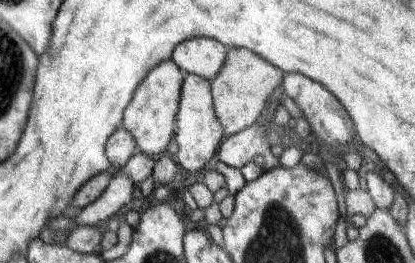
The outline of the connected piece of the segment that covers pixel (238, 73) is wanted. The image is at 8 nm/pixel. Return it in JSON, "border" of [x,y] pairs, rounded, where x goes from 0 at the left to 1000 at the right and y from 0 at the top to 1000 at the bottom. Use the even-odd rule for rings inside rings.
{"border":[[[569,179],[552,190],[542,251],[511,312],[511,365],[516,365],[523,445],[549,517],[569,513],[622,456],[627,418],[636,418],[646,388],[646,365],[680,312],[680,270],[667,247],[651,243],[602,186]]]}

